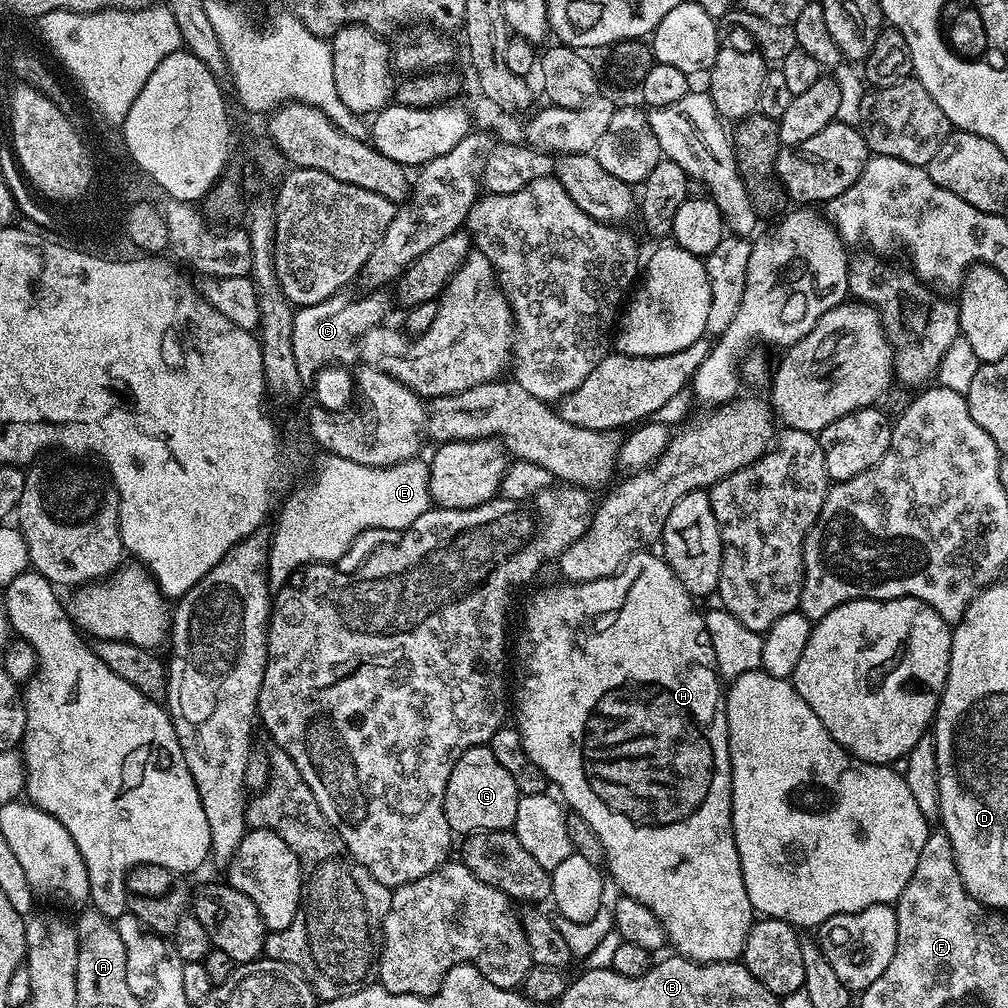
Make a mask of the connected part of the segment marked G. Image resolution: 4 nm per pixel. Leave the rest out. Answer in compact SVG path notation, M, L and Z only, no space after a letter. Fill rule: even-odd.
M491 747L468 748L458 758L450 778L446 782L444 809L446 822L450 822L453 833L502 832L511 829L516 822L520 791L510 778L510 773L494 758Z

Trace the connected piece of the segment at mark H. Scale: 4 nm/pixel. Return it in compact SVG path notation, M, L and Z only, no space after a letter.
M652 550L635 552L624 562L623 568L606 578L598 578L590 582L574 584L571 582L560 582L557 588L544 588L532 600L532 605L524 612L524 625L520 628L520 633L514 636L514 652L516 648L516 684L520 689L516 692L516 720L514 726L520 731L522 746L526 746L526 754L530 754L530 762L546 774L557 793L562 797L563 803L567 805L573 813L580 815L590 824L590 829L598 834L602 846L605 848L606 872L621 889L623 895L634 898L642 902L642 906L654 910L658 922L662 922L664 934L669 945L673 944L675 951L688 960L696 960L700 964L713 964L714 962L739 961L744 954L744 943L748 937L748 932L754 923L754 913L750 906L750 894L746 894L746 882L742 878L742 866L738 858L738 846L734 842L734 830L732 829L732 767L730 766L730 746L728 745L728 719L726 718L726 688L722 683L720 671L716 669L716 659L714 658L714 646L710 646L710 634L706 630L704 612L696 609L697 601L678 582L678 578L670 570L670 566L664 561L663 555L652 553Z

